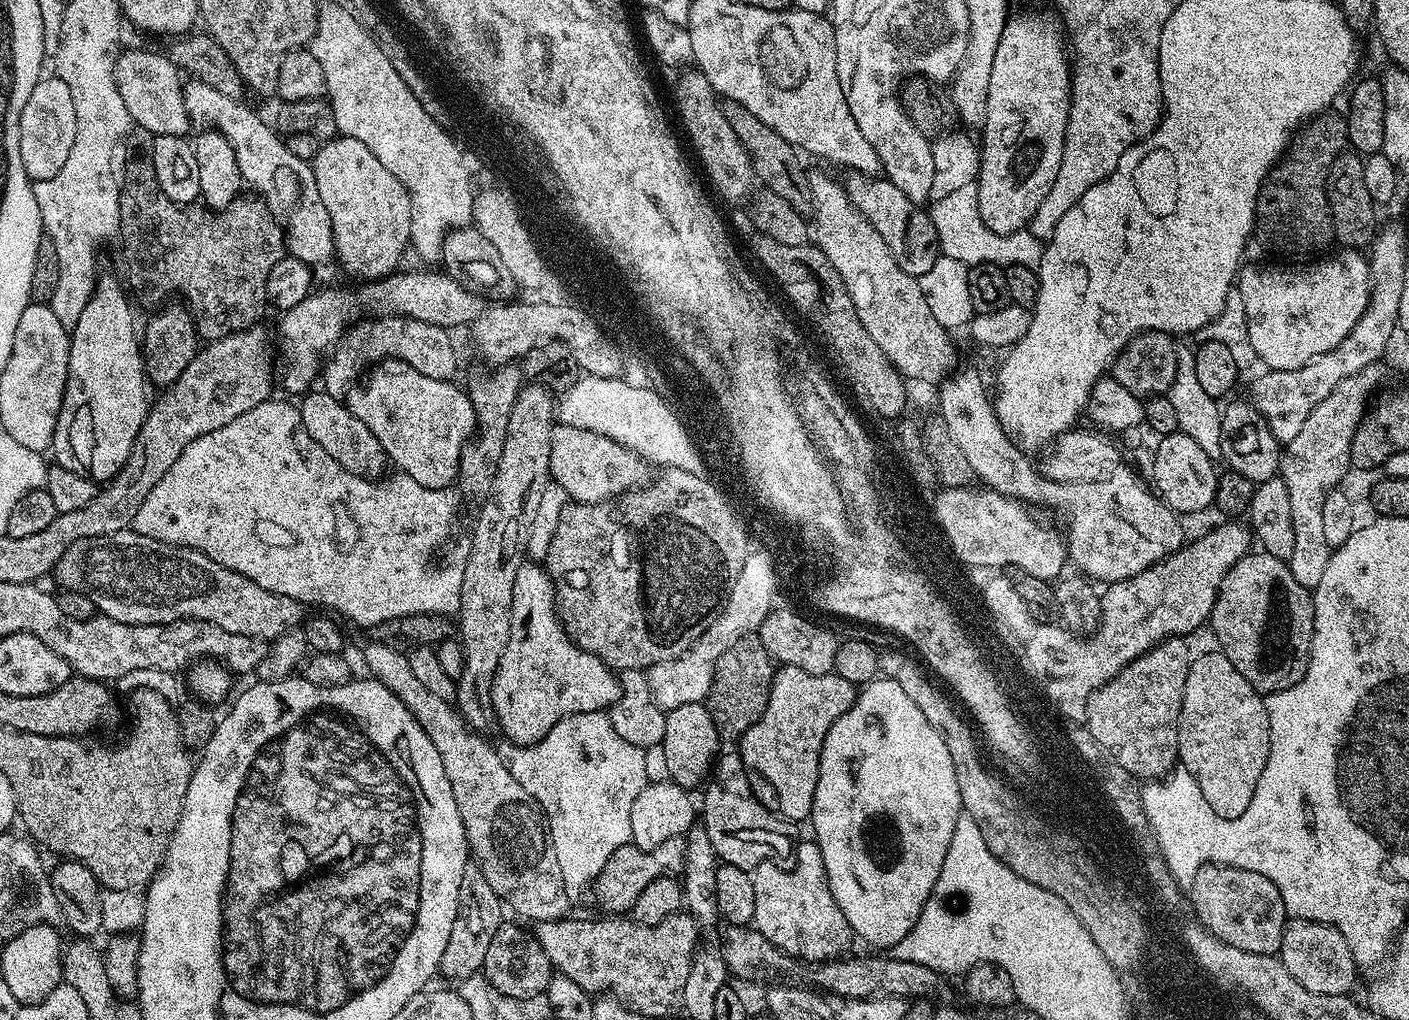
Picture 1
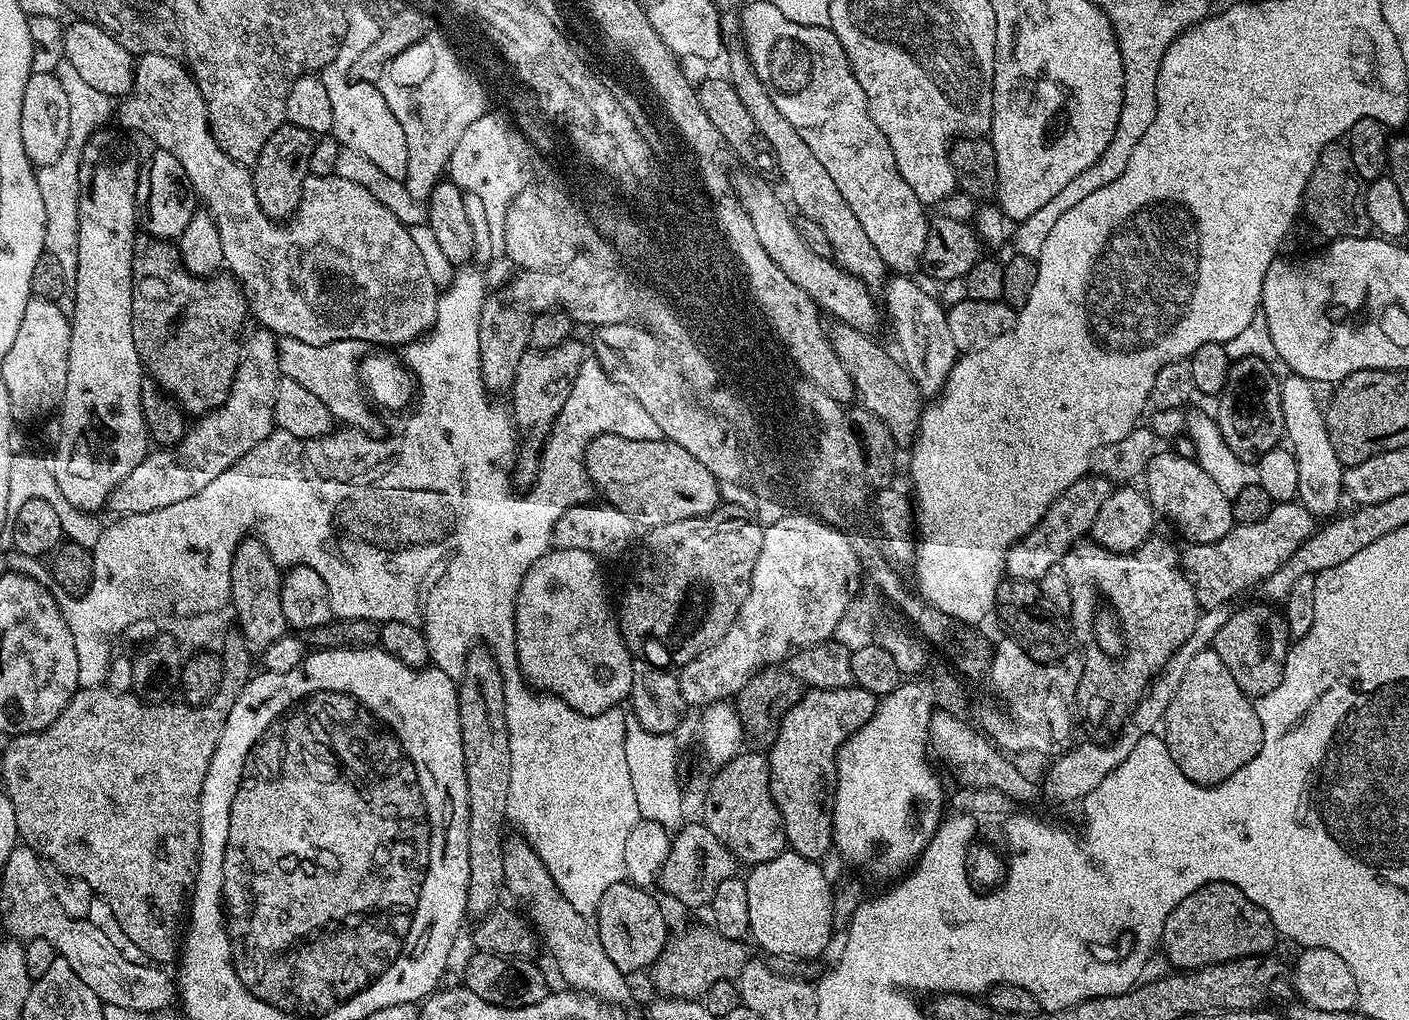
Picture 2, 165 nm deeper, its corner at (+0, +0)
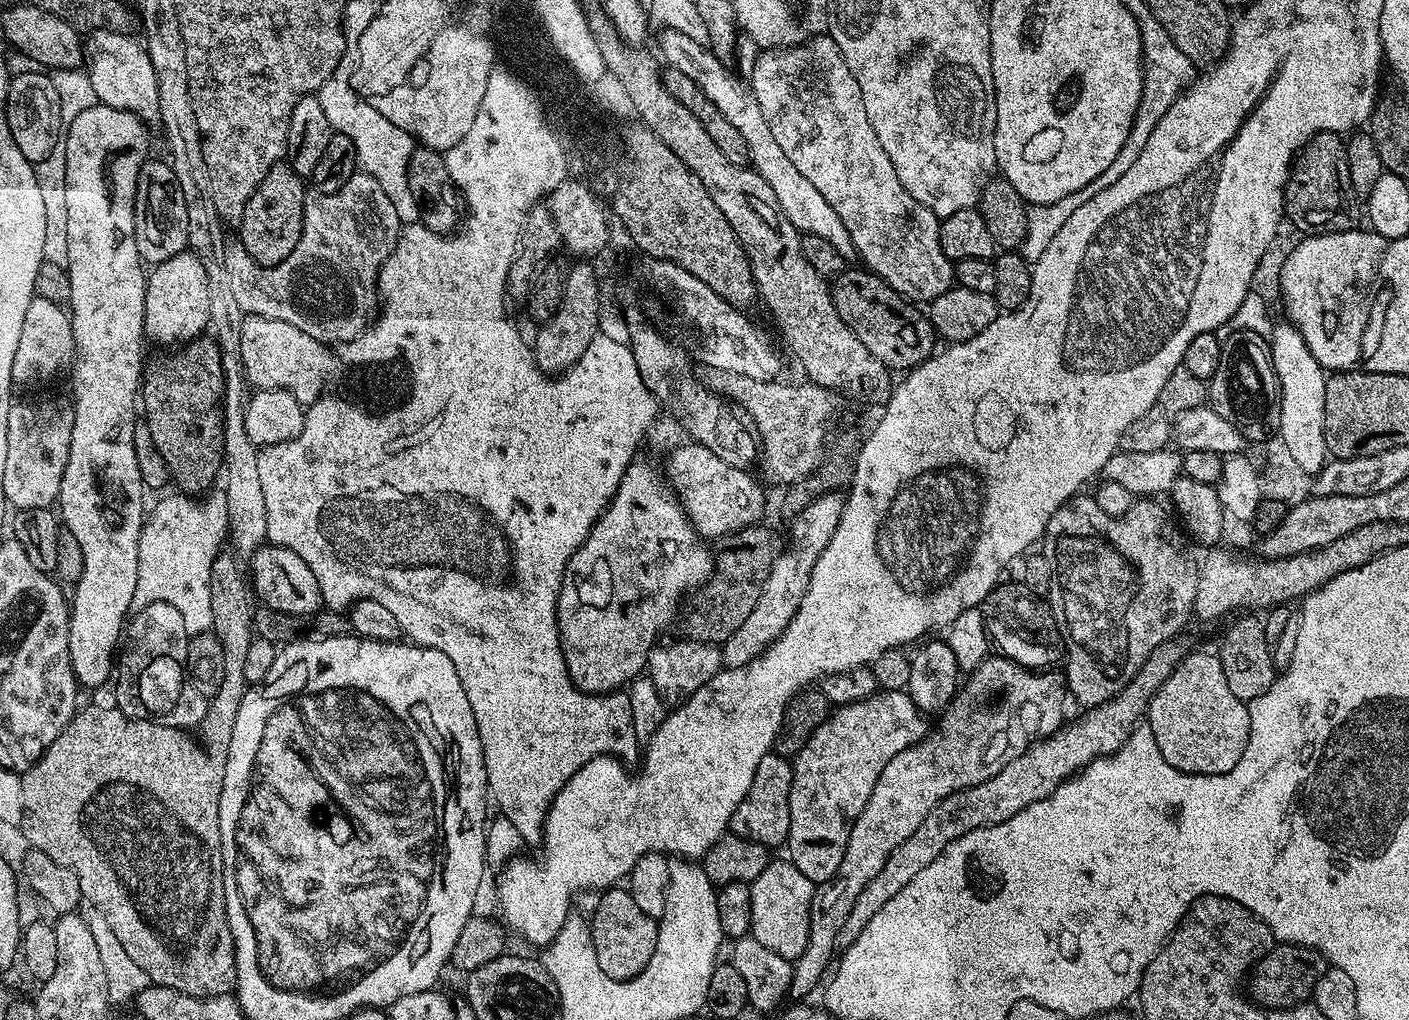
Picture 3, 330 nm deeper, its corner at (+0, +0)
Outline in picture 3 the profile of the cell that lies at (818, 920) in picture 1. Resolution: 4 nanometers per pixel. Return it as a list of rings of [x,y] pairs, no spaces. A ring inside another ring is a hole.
[[[773,859],[766,866],[766,870],[762,870],[762,874],[758,874],[758,878],[752,881],[750,887],[752,890],[752,930],[750,935],[758,942],[762,942],[762,946],[774,950],[774,954],[782,954],[782,958],[794,962],[800,957],[802,950],[806,950],[806,942],[810,938],[810,910],[814,891],[812,880],[806,878],[806,874],[802,874],[802,870],[798,870],[787,859]]]

